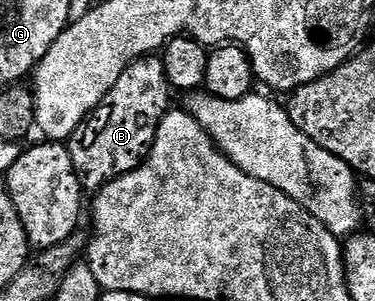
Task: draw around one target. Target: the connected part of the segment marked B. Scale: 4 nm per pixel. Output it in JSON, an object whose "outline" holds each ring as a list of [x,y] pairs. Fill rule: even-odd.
{"outline":[[[151,54],[140,60],[134,60],[124,70],[124,74],[120,74],[116,86],[112,86],[112,90],[108,90],[108,94],[103,98],[102,105],[90,113],[90,119],[68,141],[76,178],[87,193],[97,194],[106,184],[136,170],[146,161],[154,145],[156,130],[166,117],[166,113],[171,111],[170,95],[172,95],[172,89],[164,74],[161,55]]]}

